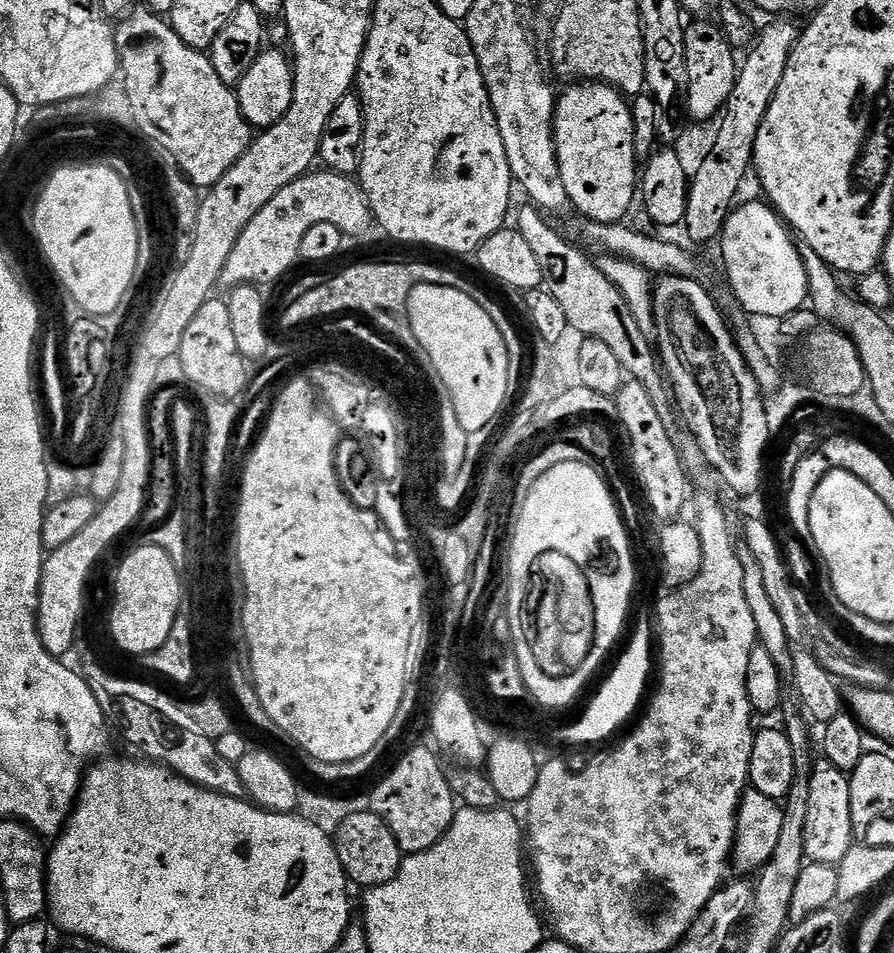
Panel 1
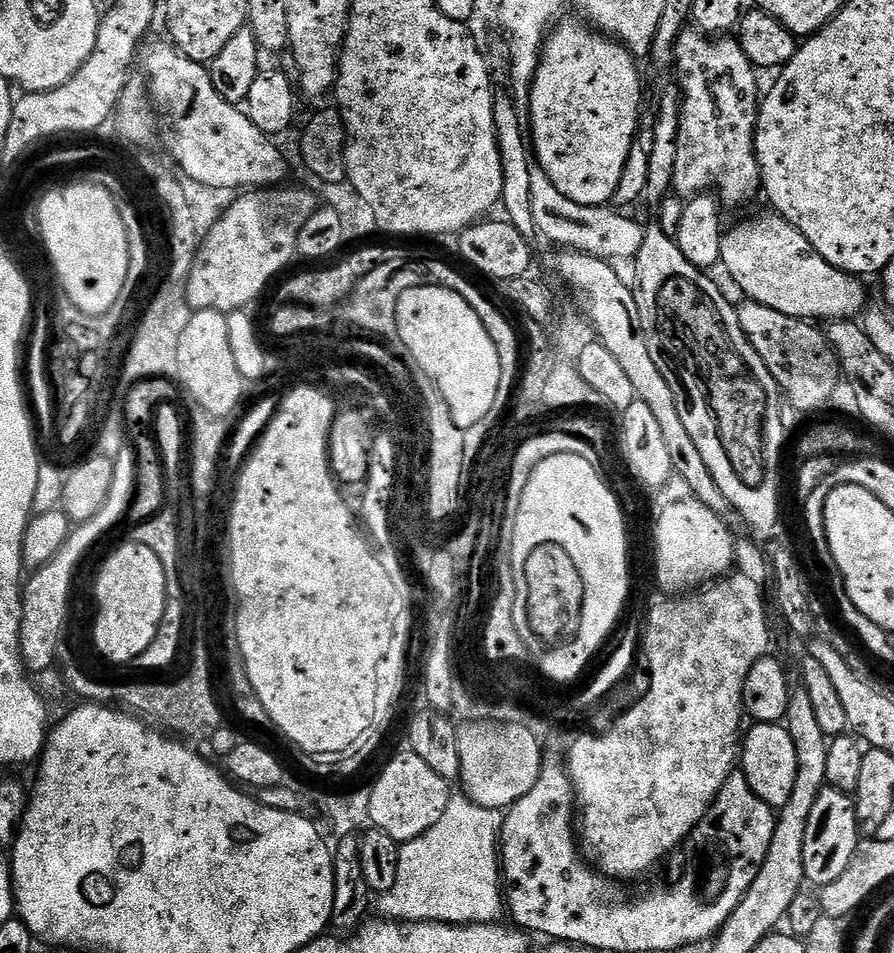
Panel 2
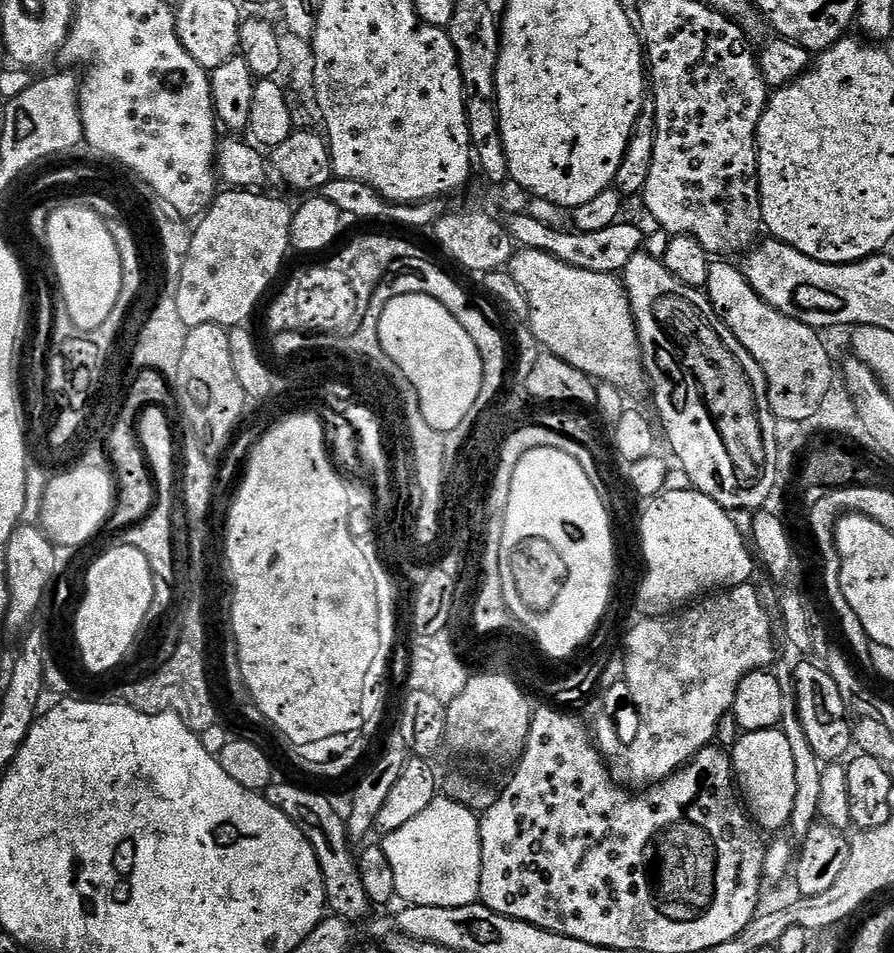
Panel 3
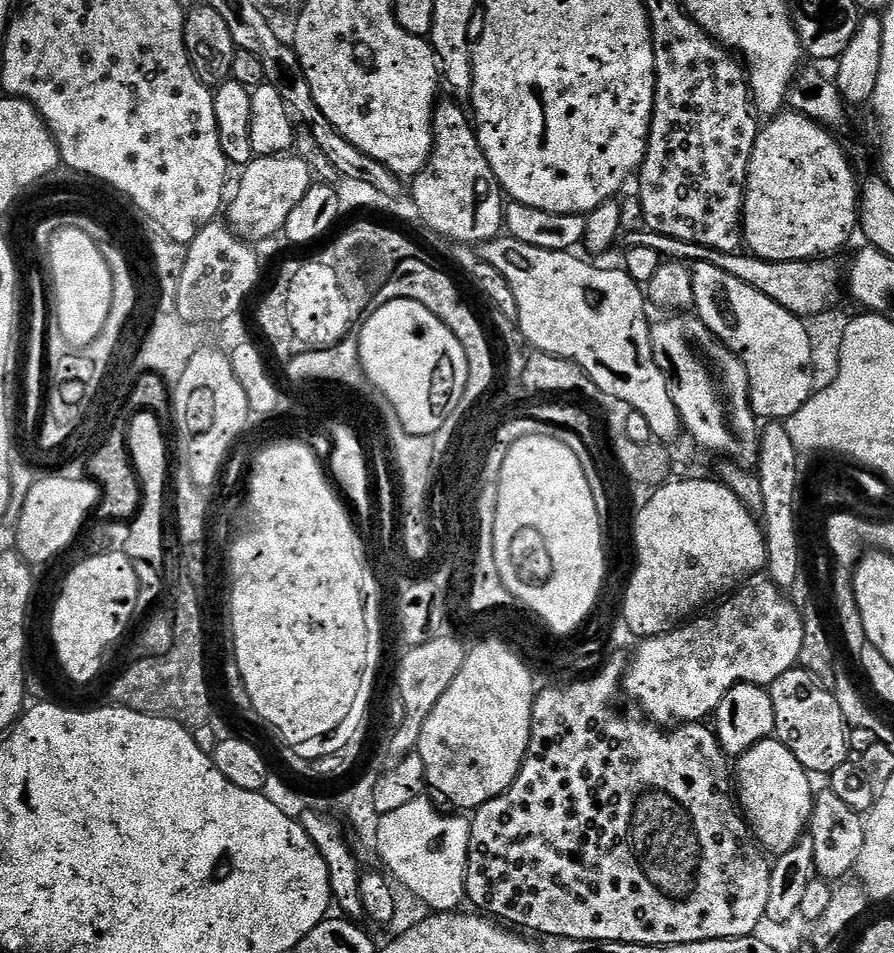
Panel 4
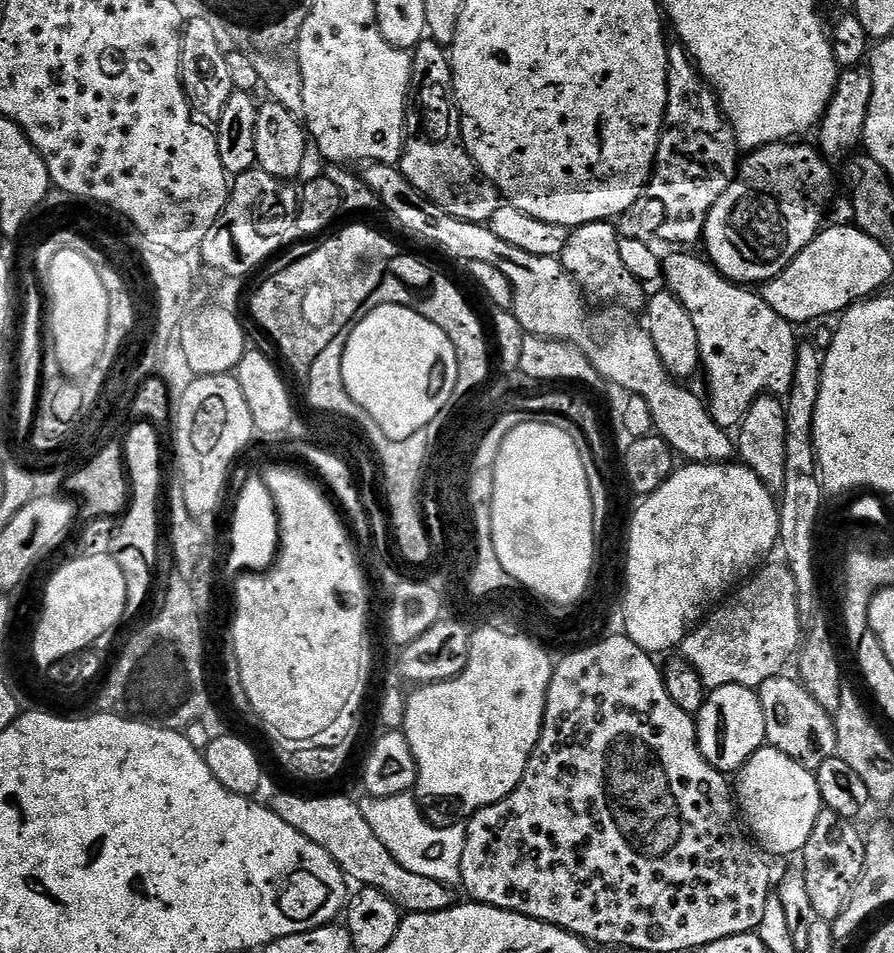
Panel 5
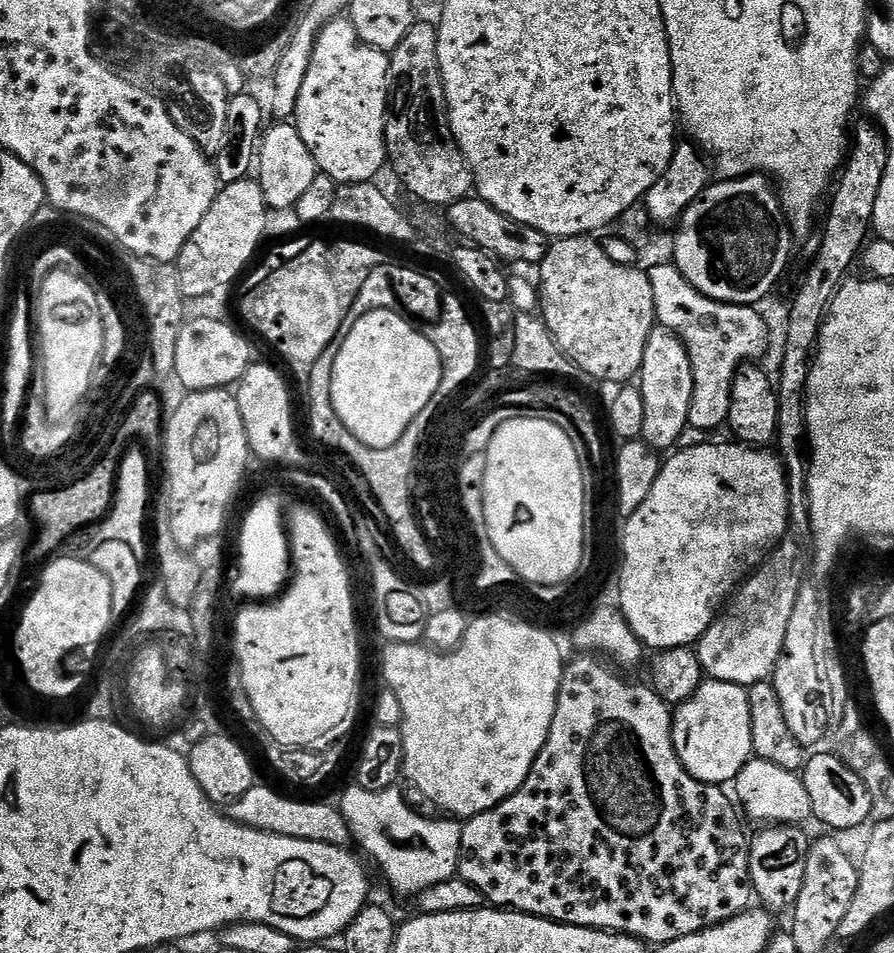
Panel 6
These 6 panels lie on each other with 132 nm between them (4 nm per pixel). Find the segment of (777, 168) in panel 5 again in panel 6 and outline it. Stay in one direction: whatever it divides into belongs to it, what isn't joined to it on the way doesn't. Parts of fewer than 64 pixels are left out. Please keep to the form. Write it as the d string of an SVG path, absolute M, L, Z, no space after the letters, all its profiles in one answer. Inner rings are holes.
M763 174L740 176L737 180L721 179L709 184L707 190L684 211L676 230L676 245L672 248L676 268L692 286L706 294L706 298L723 304L759 305L759 300L771 294L792 256L792 226L784 213L777 185Z

